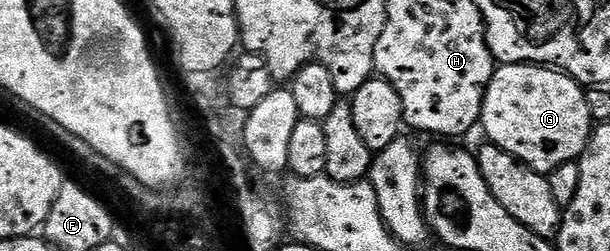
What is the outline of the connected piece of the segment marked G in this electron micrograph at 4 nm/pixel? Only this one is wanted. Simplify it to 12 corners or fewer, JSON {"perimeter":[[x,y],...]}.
{"perimeter":[[505,63],[488,83],[487,142],[547,177],[594,121],[572,76]]}

